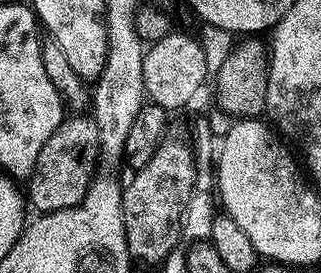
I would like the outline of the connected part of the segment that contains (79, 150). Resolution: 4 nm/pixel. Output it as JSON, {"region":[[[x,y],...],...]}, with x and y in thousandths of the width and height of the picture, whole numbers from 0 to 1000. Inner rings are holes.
{"region":[[[212,425],[143,513],[81,681],[81,725],[112,777],[153,784],[237,755],[268,718],[274,678],[302,648],[299,593],[315,590],[305,469],[283,429]]]}

